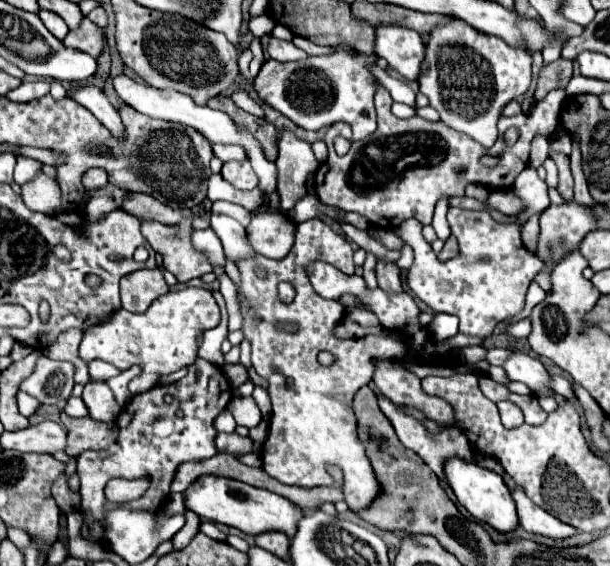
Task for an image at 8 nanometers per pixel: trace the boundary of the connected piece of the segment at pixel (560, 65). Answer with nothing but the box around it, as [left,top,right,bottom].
[535,60,573,98]

